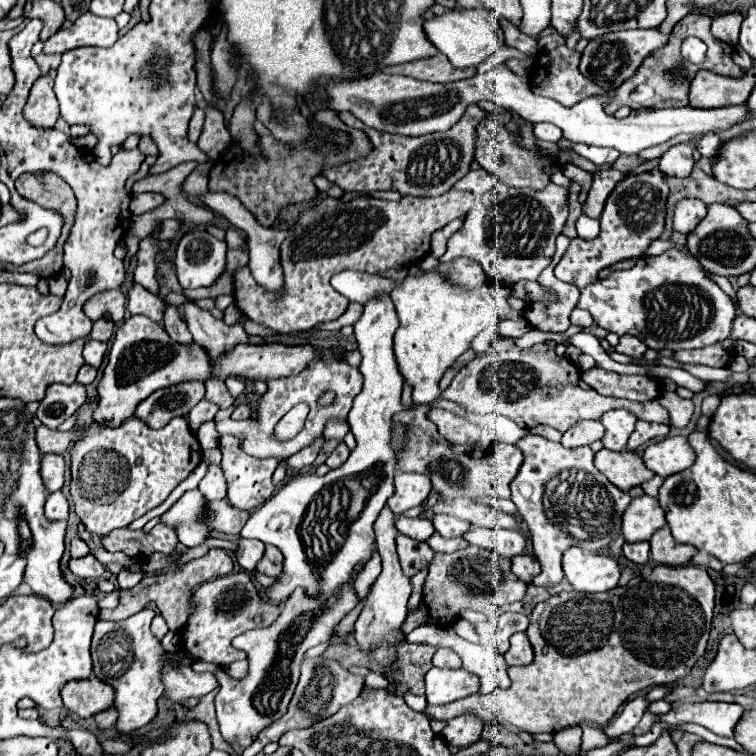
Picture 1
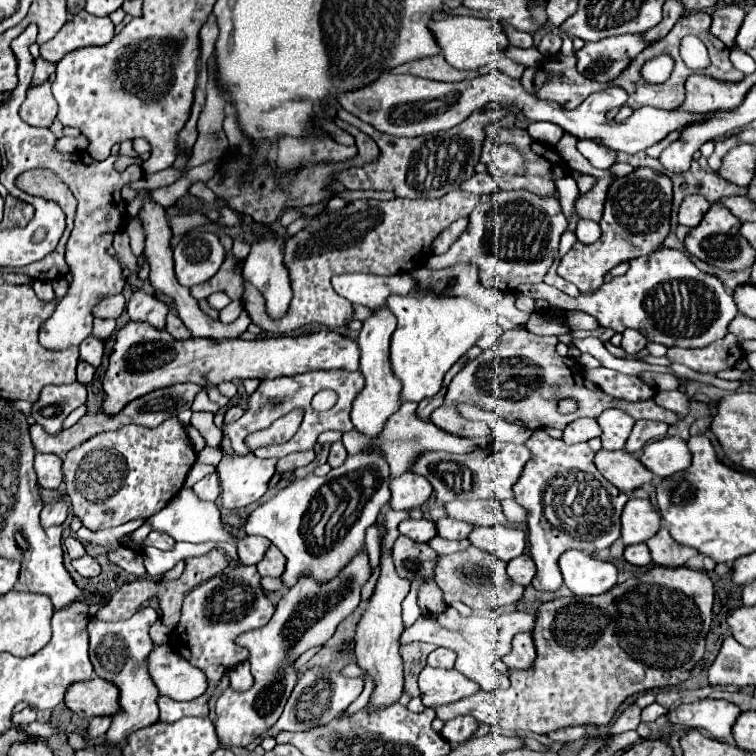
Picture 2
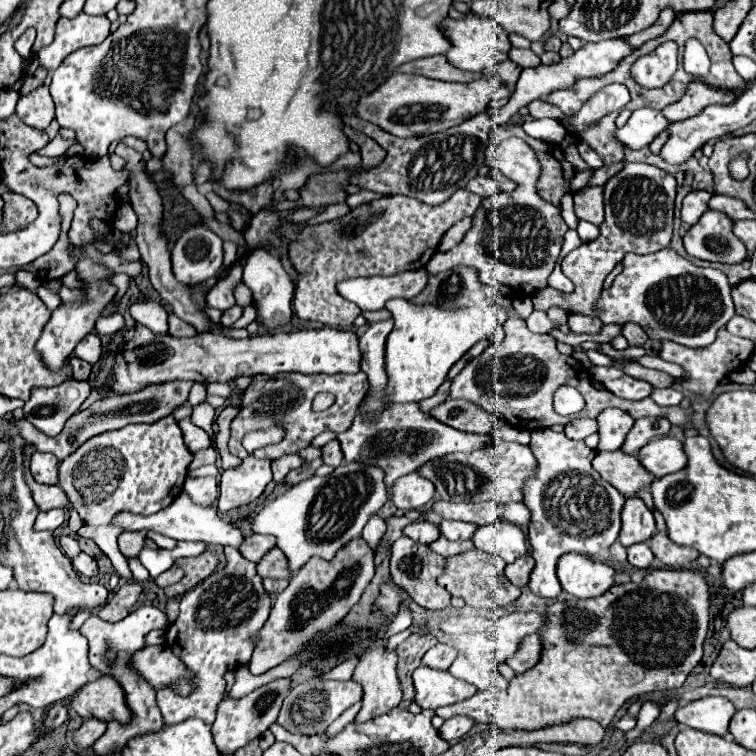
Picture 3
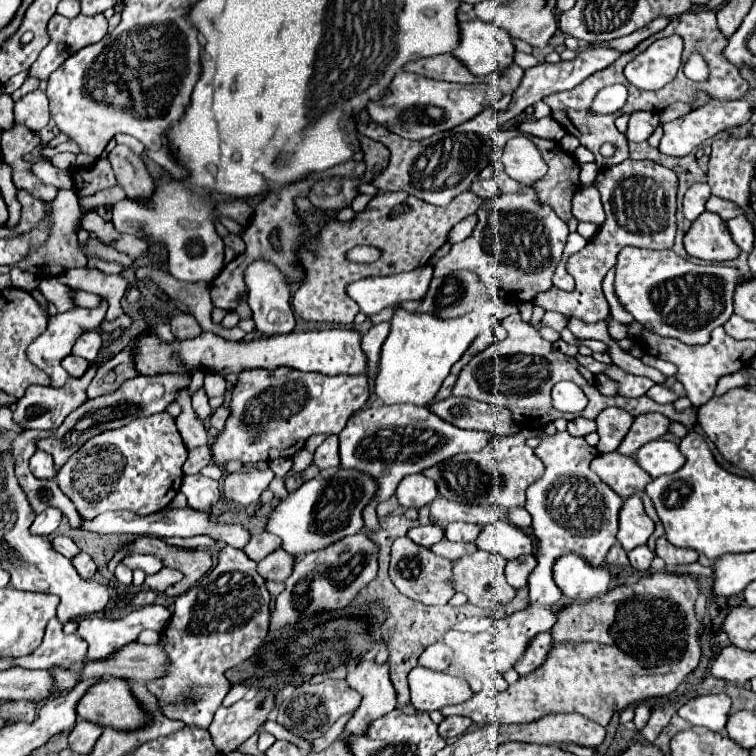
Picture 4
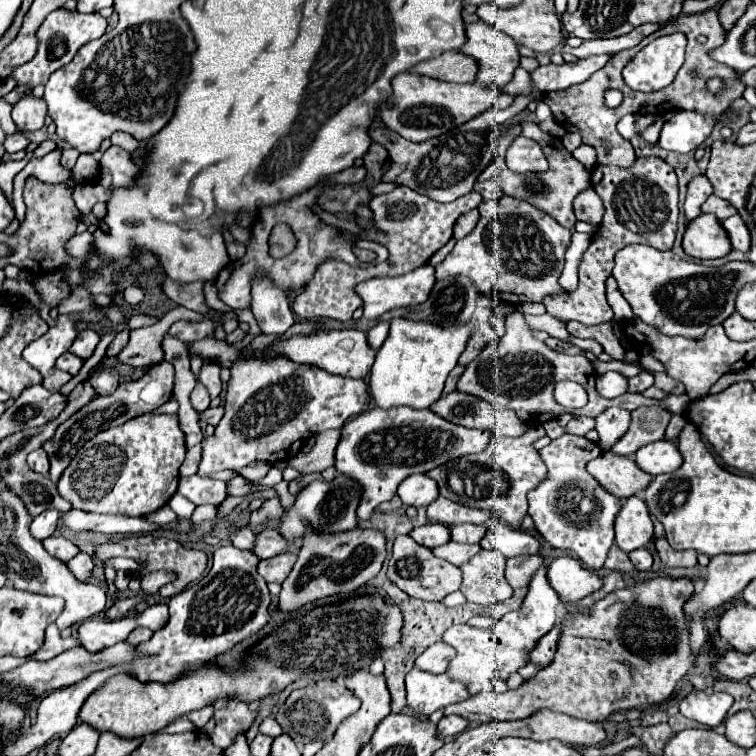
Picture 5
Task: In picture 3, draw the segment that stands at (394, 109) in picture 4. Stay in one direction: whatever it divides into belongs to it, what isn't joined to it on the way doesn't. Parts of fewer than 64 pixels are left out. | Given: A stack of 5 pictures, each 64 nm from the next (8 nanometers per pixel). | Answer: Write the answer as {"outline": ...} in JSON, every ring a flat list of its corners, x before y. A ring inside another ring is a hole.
{"outline":[[394,72,380,88,372,94,364,96,358,104,354,104,360,118,378,124,382,130,400,136,400,138,414,138,436,134,448,130,464,120,484,112,492,100,508,98,514,88,504,86,496,76,480,78,470,84,454,84,454,82,438,82,432,78,424,78,418,74,402,74]]}

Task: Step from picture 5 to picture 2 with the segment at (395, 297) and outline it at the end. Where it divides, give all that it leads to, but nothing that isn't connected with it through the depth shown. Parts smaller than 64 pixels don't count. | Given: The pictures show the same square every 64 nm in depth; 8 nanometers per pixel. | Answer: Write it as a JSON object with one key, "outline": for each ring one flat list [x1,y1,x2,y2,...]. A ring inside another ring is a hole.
{"outline":[[342,274,332,278,334,290,352,304,382,308,392,294,408,294,418,286,410,274,374,276,374,274]]}

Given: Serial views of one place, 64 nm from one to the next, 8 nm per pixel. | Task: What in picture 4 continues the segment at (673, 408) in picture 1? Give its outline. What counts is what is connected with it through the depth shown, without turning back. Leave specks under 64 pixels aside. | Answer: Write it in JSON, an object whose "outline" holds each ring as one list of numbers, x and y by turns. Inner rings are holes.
{"outline":[[654,384,654,386,646,392,646,396,652,398,652,400,656,400,658,404,670,404,670,402,674,402,674,400,678,398,672,390,668,390,668,388,660,386,660,384]]}

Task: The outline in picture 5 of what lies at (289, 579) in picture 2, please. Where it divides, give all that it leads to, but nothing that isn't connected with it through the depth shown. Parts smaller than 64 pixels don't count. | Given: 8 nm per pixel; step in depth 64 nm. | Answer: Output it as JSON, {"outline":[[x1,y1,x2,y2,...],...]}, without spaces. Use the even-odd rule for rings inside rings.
{"outline":[[338,474,332,482,312,482,308,484,296,498,296,504,286,512,286,518,280,522,280,532,292,542,292,546,300,544,298,538,304,534,304,522,312,524,320,532,340,532,356,528,358,516,356,508,360,502,360,486,348,476]]}

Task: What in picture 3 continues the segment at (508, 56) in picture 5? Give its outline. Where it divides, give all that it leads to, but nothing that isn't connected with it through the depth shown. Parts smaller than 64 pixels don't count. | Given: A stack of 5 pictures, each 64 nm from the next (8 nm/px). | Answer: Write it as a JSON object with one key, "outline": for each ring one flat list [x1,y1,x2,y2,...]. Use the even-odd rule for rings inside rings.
{"outline":[[466,16,462,20,446,20,444,28,448,32,448,38,452,40,452,48,448,50,446,58,454,66,458,66,466,72,484,72,484,70,492,70,500,62,508,60,508,52,510,52,512,44,508,40,508,32,502,30,500,24,496,24,496,20,480,18,480,16]]}

